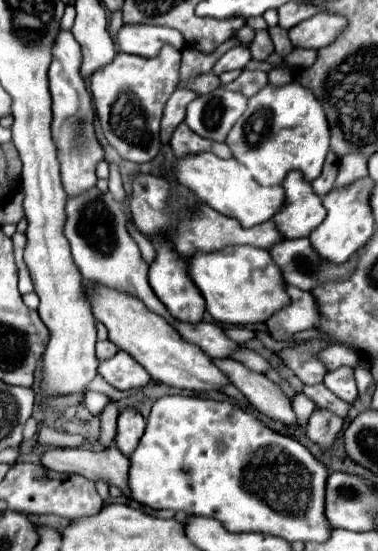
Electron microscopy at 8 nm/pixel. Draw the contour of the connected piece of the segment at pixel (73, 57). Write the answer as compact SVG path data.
M60 30L52 46L52 64L48 70L48 78L50 78L52 112L54 112L52 136L58 148L58 156L60 156L58 160L62 166L62 184L68 196L80 194L82 190L96 186L94 168L104 158L104 150L94 134L94 108L92 108L90 92L86 90L86 84L80 76L80 62L82 62L82 52L72 32Z

